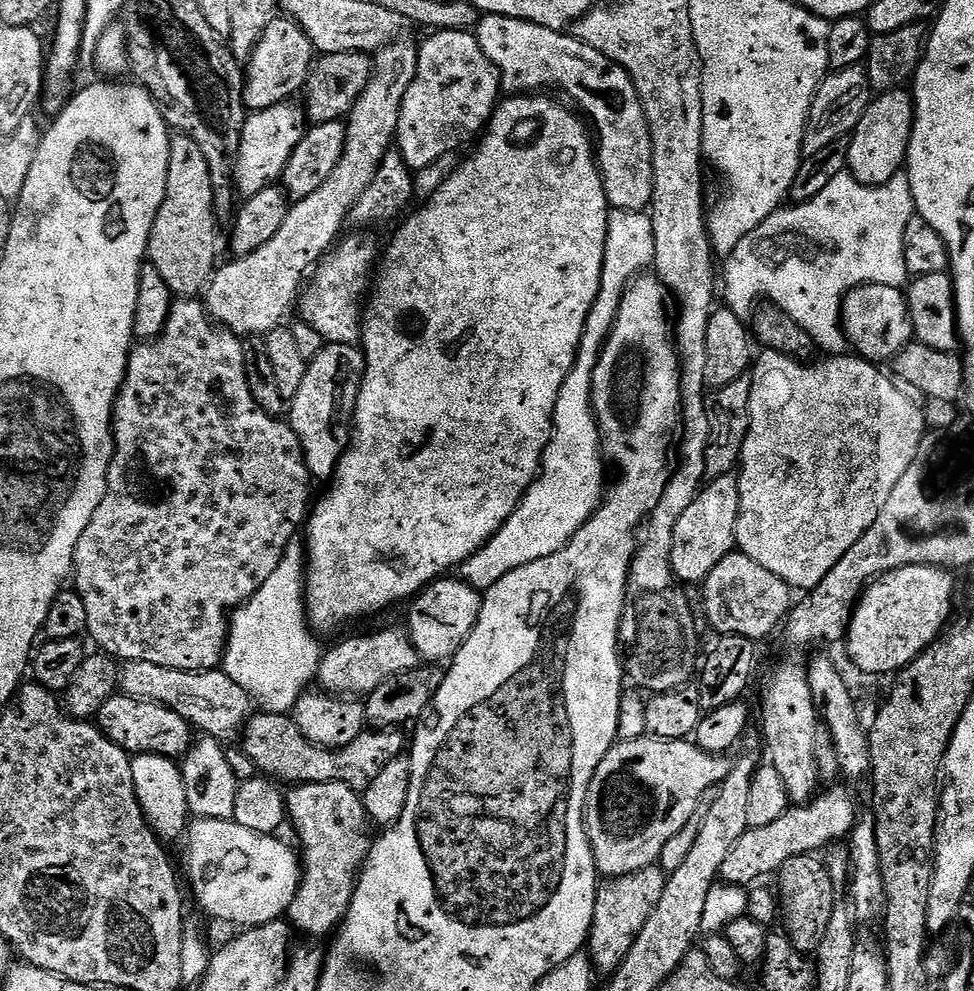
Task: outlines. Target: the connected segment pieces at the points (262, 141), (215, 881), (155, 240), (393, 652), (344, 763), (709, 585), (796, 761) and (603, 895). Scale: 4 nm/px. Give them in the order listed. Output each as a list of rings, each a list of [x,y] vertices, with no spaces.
[[[285,102],[253,112],[244,121],[242,142],[238,146],[234,187],[241,197],[258,194],[258,190],[271,188],[283,177],[286,162],[298,146],[306,131],[306,113],[299,103]]]
[[[193,819],[182,840],[184,868],[201,910],[224,924],[241,924],[239,927],[244,930],[281,919],[296,897],[302,860],[297,849],[283,844],[280,838],[246,830],[233,819]]]
[[[176,134],[171,137],[171,142],[166,194],[162,198],[162,206],[150,230],[147,257],[158,270],[158,274],[162,274],[162,282],[170,286],[173,297],[196,298],[205,291],[218,264],[218,217],[214,206],[213,186],[210,182],[210,166],[206,166],[202,150],[198,150],[198,144],[189,136]]]
[[[384,628],[373,636],[352,636],[341,642],[337,648],[323,653],[316,671],[315,683],[321,684],[323,691],[329,696],[341,698],[366,698],[386,678],[394,674],[402,674],[406,670],[421,667],[422,661],[418,650],[412,645],[407,631],[396,628]]]
[[[260,710],[248,717],[242,733],[242,747],[250,762],[254,762],[257,773],[277,782],[288,783],[288,786],[345,784],[363,793],[389,762],[405,755],[406,736],[404,740],[402,733],[400,730],[365,730],[350,742],[350,746],[323,748],[305,738],[291,715]]]
[[[734,550],[710,570],[702,585],[704,616],[710,627],[720,636],[741,636],[763,642],[772,631],[779,629],[788,619],[794,603],[793,589],[778,574],[770,574],[739,550]]]
[[[780,664],[764,684],[764,701],[760,704],[764,719],[764,740],[768,743],[767,759],[782,774],[786,794],[793,805],[807,804],[817,795],[816,780],[821,779],[814,758],[814,734],[818,727],[818,713],[810,694],[808,673],[796,664]]]
[[[653,866],[638,870],[634,874],[605,879],[597,887],[592,929],[588,932],[586,945],[587,955],[597,973],[611,974],[620,967],[630,946],[634,946],[634,940],[638,938],[642,926],[646,926],[646,918],[650,918],[650,914],[658,906],[665,879],[664,869]]]

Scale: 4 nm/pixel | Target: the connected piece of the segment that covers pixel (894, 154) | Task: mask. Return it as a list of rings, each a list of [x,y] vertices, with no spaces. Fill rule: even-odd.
[[[907,91],[881,92],[873,99],[848,140],[847,171],[858,183],[876,188],[890,182],[905,167],[915,117],[916,110]]]

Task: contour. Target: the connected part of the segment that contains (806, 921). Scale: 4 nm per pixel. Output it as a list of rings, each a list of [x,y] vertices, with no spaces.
[[[799,855],[798,858],[787,859],[776,873],[776,897],[784,934],[799,953],[807,956],[815,955],[821,948],[833,910],[838,904],[831,871],[818,859],[815,855]]]

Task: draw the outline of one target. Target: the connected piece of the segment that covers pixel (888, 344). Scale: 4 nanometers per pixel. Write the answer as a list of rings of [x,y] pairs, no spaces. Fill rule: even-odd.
[[[863,284],[844,295],[840,307],[844,339],[855,355],[873,362],[891,362],[906,345],[913,343],[908,298],[901,289],[881,284]]]

